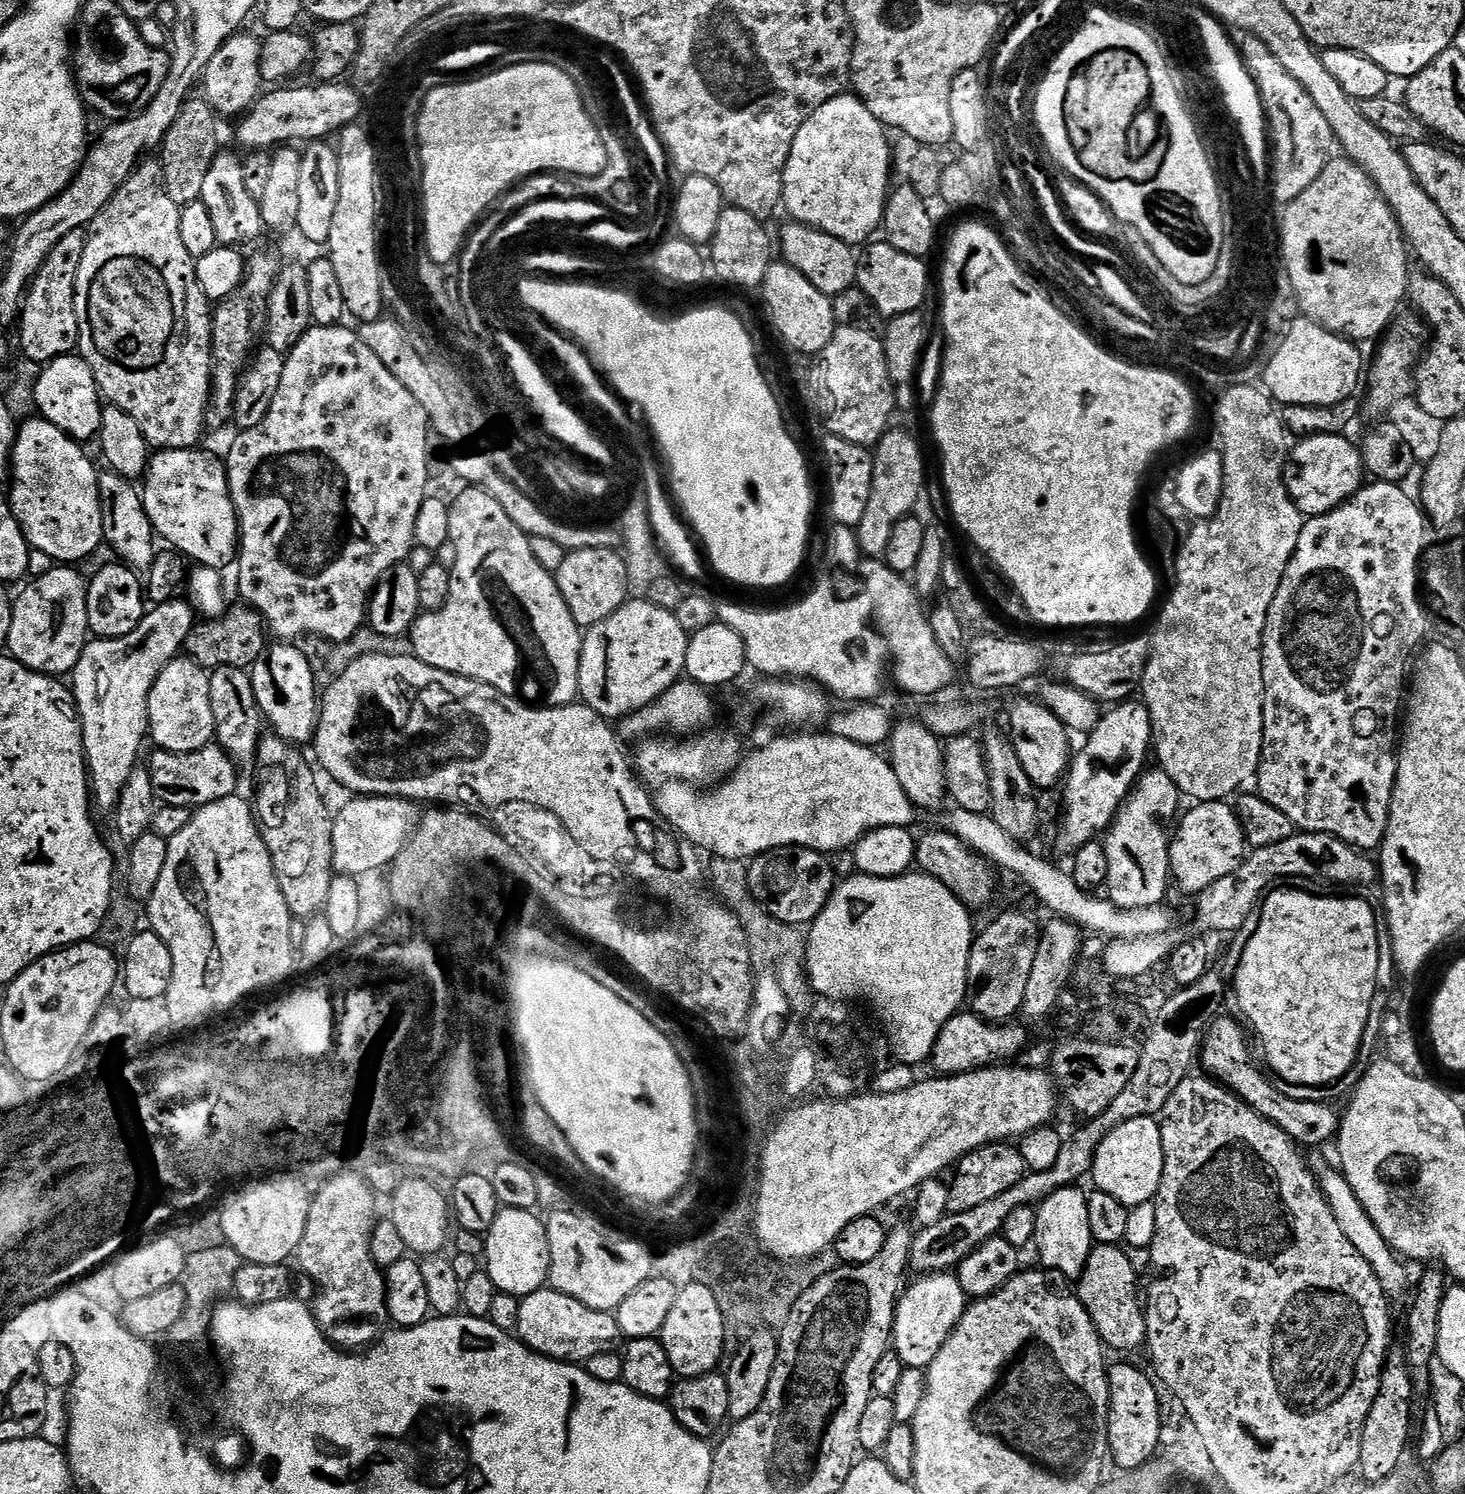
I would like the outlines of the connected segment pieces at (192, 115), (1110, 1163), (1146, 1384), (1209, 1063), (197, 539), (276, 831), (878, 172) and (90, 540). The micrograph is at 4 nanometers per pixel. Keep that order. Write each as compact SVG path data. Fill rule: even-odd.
M190 98L184 102L180 113L176 116L160 145L160 153L162 152L160 169L163 174L164 189L167 197L180 207L201 199L206 174L220 152L217 115L206 100L194 99Z
M1155 1116L1138 1117L1133 1120L1123 1121L1117 1128L1110 1130L1102 1142L1096 1148L1093 1156L1090 1180L1093 1180L1095 1187L1105 1192L1118 1202L1125 1205L1129 1210L1155 1201L1156 1192L1160 1189L1162 1182L1162 1170L1164 1162L1164 1151L1162 1150L1162 1130L1160 1121Z
M1116 1364L1108 1368L1108 1439L1106 1441L1107 1451L1116 1459L1120 1470L1131 1470L1140 1468L1157 1455L1161 1447L1160 1420L1158 1408L1158 1396L1155 1394L1153 1379L1140 1368L1132 1364Z
M1214 1019L1203 1034L1202 1051L1198 1056L1199 1063L1204 1063L1203 1071L1219 1081L1238 1099L1249 1104L1262 1118L1278 1125L1297 1145L1309 1144L1316 1148L1327 1140L1335 1141L1340 1130L1341 1113L1336 1113L1330 1105L1323 1104L1320 1100L1299 1100L1296 1096L1287 1096L1283 1087L1275 1088L1266 1077L1260 1076L1259 1070L1252 1065L1252 1060L1248 1057L1248 1040L1240 1029L1241 1021L1222 1019Z
M166 448L157 451L155 455L151 457L148 461L147 473L143 477L142 484L142 499L146 514L149 516L149 522L152 523L155 535L159 537L162 541L169 540L174 547L180 552L185 552L192 560L197 560L195 563L197 565L203 566L205 568L215 568L217 570L223 569L223 564L231 565L233 563L234 557L238 552L238 536L236 540L236 528L238 529L238 521L236 518L236 508L232 504L232 495L228 489L228 469L226 467L225 461L220 460L216 456L211 456L208 452L200 452L196 448Z
M268 734L268 737L261 737L259 742L257 743L257 747L255 749L255 757L254 764L256 764L258 768L258 780L260 782L260 790L256 796L256 800L254 799L254 814L256 818L264 825L269 826L268 832L266 828L266 836L268 839L268 850L272 853L272 865L274 866L274 870L276 871L276 877L278 878L278 886L282 890L282 898L286 898L286 906L289 910L292 911L293 917L300 918L309 918L315 917L317 913L321 911L325 907L327 902L327 895L330 894L330 886L334 877L334 869L332 865L332 842L331 842L331 834L332 834L332 824L333 817L328 814L328 808L326 805L325 797L319 794L318 789L316 787L316 783L314 781L314 770L312 769L311 763L306 762L305 758L299 753L301 752L295 745L291 743L285 742L279 736L275 734Z
M841 94L818 106L818 110L803 122L786 162L782 204L788 207L792 215L789 217L795 223L829 232L853 246L859 245L859 240L867 241L867 236L881 227L890 195L888 171L892 168L892 148L888 145L887 134L885 125L855 94Z
M35 418L21 423L16 430L16 442L12 445L10 469L12 468L12 492L10 503L12 512L20 523L20 529L29 545L36 548L44 556L49 556L52 562L63 562L72 566L75 560L84 560L99 545L103 545L103 514L99 500L98 469L92 465L92 460L83 452L81 445L73 440L58 426L48 420Z

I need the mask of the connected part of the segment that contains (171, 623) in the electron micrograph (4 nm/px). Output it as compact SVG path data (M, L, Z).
M178 598L157 603L152 609L145 611L143 618L140 619L140 625L130 634L113 640L96 638L91 641L93 644L85 643L78 662L70 673L73 692L71 695L74 697L80 731L84 733L84 759L90 781L90 796L95 807L97 804L106 814L111 813L115 808L120 791L126 784L132 769L137 765L136 758L140 754L140 743L146 740L150 690L161 670L181 655L194 623L191 610Z

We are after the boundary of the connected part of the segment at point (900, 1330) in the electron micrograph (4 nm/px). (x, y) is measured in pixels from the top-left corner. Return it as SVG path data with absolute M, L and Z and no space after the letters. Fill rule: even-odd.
M952 1274L921 1275L907 1285L896 1306L894 1352L910 1369L927 1369L958 1326L966 1307L959 1279Z

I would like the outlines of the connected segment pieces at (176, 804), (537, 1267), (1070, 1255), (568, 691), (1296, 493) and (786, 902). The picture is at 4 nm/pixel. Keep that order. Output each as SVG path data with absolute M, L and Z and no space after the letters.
M219 746L200 748L197 752L166 752L163 750L153 751L150 771L152 775L153 794L155 799L162 805L169 804L172 808L188 808L195 810L203 808L205 804L213 804L219 800L225 800L233 795L236 789L236 768L232 765L233 757Z
M501 1207L497 1211L492 1227L486 1233L484 1246L484 1256L488 1260L486 1271L497 1293L523 1298L548 1284L548 1234L545 1221L536 1215L535 1211L526 1209Z
M1079 1187L1062 1188L1042 1201L1036 1210L1034 1246L1047 1271L1054 1270L1072 1280L1084 1272L1094 1247L1088 1218L1088 1196Z
M468 486L465 492L460 492L456 496L456 501L451 501L448 513L450 514L450 530L448 539L451 542L450 548L456 551L456 561L450 564L451 580L449 582L449 594L444 607L431 614L421 614L416 617L416 623L410 629L412 636L411 651L422 662L434 666L443 672L452 672L456 676L465 676L471 680L477 680L483 684L494 686L496 692L501 692L507 696L512 696L529 706L547 706L549 708L560 708L563 704L571 704L577 699L580 683L578 674L580 673L580 645L582 643L582 629L574 622L570 610L560 593L560 587L556 585L555 575L551 571L543 568L537 549L533 541L522 530L510 520L506 511L492 497L486 489Z
M1347 435L1306 436L1299 441L1296 449L1291 449L1284 470L1284 485L1288 488L1288 497L1305 517L1321 516L1333 512L1340 504L1345 504L1354 493L1360 491L1366 480L1366 469L1361 456L1361 449L1348 441Z
M776 848L773 852L764 852L747 865L749 892L757 905L763 906L763 909L765 906L775 921L799 926L810 924L824 909L825 902L832 895L836 885L836 877L834 878L831 868L824 860L825 853L809 848Z

